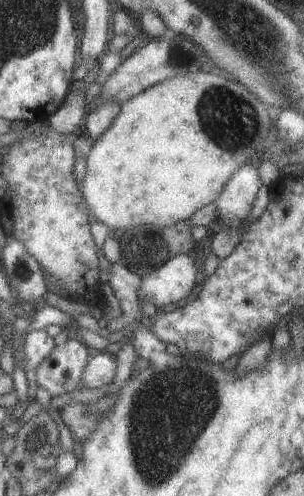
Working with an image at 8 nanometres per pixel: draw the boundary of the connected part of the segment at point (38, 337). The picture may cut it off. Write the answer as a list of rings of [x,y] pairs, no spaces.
[[[35,329],[24,338],[21,354],[23,355],[23,371],[27,381],[29,403],[34,399],[37,384],[35,371],[54,349],[54,346],[53,338],[44,330]]]

